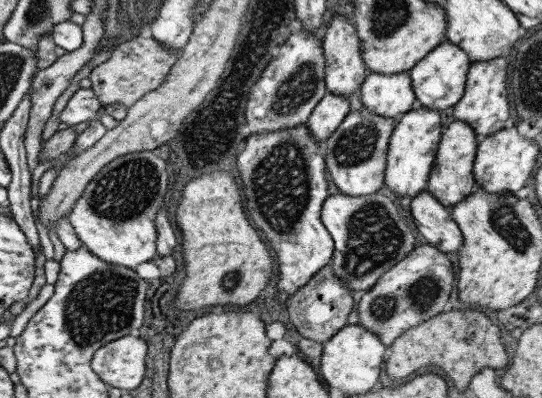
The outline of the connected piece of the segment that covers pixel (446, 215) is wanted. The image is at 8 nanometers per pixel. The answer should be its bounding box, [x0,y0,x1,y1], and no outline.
[408,190,461,254]

